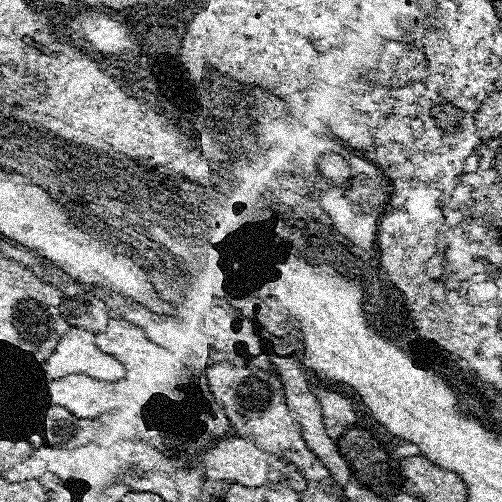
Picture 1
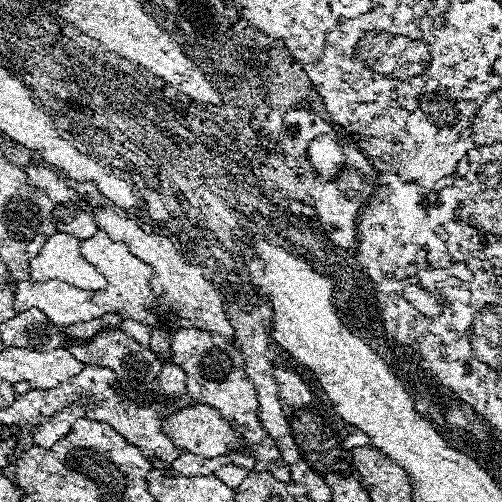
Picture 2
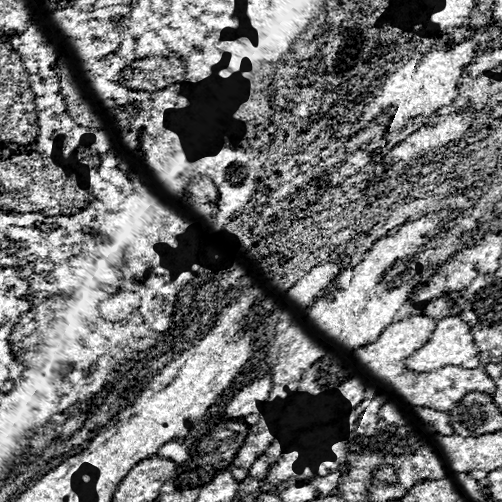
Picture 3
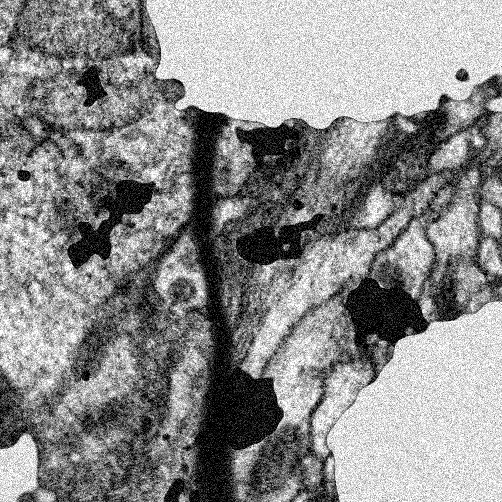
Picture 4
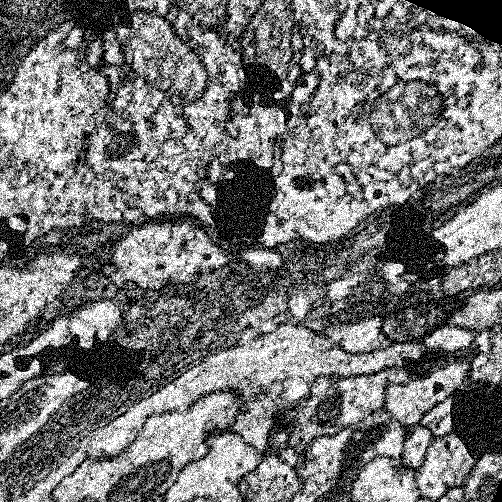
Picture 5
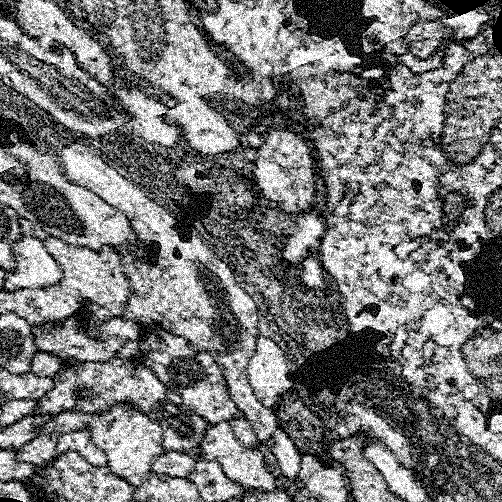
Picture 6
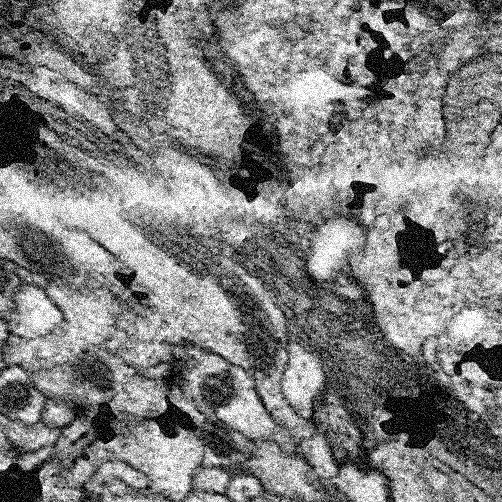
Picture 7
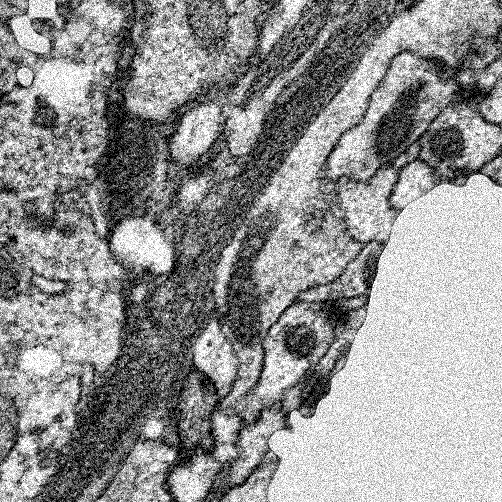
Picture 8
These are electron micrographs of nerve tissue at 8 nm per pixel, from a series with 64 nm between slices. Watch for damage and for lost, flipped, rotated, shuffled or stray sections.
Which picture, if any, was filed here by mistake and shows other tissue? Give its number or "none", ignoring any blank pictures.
none

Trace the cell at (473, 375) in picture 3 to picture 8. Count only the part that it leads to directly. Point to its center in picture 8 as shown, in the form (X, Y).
(369, 217)

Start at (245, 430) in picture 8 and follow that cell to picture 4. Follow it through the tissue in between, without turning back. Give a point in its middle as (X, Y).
(454, 233)

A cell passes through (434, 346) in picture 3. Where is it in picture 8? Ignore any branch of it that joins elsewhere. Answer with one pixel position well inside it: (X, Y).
(419, 187)

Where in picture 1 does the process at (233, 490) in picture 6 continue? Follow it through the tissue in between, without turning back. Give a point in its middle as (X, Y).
(284, 496)

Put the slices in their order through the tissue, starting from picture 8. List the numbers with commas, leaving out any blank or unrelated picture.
8, 7, 6, 5, 4, 3, 2, 1

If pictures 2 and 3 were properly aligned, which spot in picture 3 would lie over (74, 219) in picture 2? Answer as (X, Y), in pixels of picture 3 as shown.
(440, 303)

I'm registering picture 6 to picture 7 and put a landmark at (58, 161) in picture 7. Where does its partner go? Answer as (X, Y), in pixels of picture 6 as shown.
(53, 124)

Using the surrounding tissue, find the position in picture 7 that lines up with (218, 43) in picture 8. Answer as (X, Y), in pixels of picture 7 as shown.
(151, 108)

